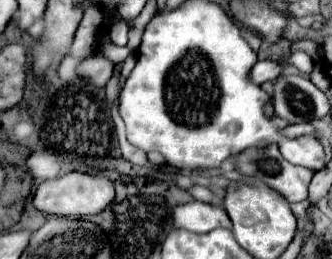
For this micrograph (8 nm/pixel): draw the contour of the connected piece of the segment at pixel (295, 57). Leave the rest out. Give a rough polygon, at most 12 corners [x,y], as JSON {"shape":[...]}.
{"shape":[[301,51],[291,61],[301,73],[311,73],[313,59]]}

